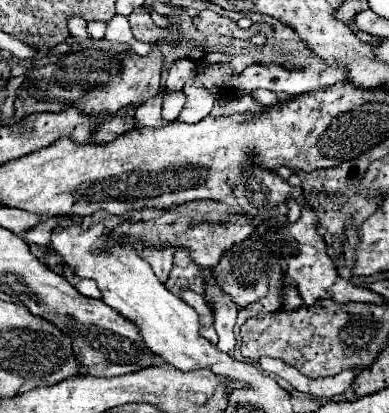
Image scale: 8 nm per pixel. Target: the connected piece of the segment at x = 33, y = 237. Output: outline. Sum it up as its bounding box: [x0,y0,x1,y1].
[25,218,71,246]

